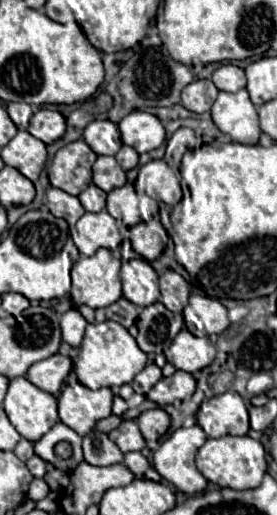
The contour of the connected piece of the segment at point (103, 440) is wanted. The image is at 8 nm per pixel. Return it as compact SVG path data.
M99 430L83 436L83 452L85 462L93 466L111 466L123 462L123 452L119 450L119 446Z

